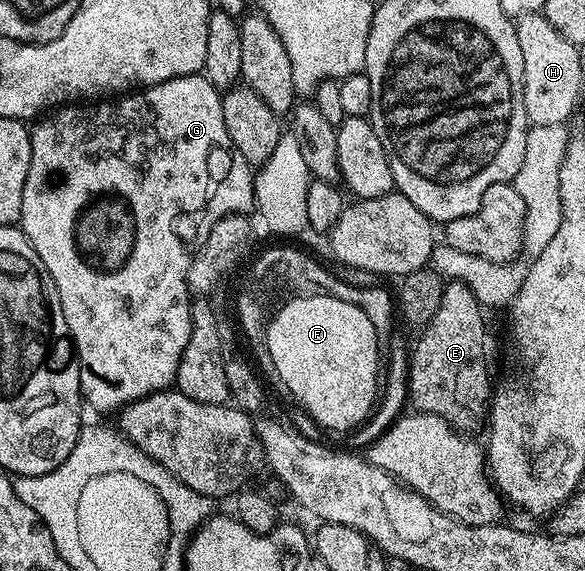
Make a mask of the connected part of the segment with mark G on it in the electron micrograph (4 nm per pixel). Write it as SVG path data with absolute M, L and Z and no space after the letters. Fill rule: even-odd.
M200 73L176 76L172 80L164 80L155 86L142 88L113 100L102 100L97 104L66 104L33 123L30 143L32 160L28 168L28 180L24 184L20 229L32 244L32 248L36 248L44 268L56 284L60 308L64 312L64 320L68 324L70 340L74 344L80 368L80 388L85 405L89 409L91 406L94 410L118 412L123 406L130 406L149 394L171 389L178 377L184 348L188 344L194 323L190 318L192 287L188 281L192 255L199 246L206 245L206 238L221 218L226 218L229 214L246 214L256 206L255 175L244 156L236 152L228 136L228 128L224 128L222 94L207 80L205 73Z

